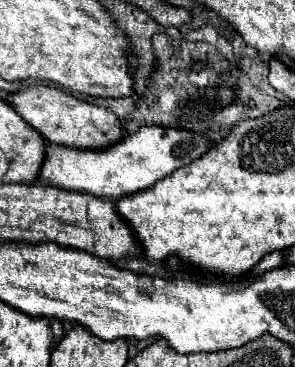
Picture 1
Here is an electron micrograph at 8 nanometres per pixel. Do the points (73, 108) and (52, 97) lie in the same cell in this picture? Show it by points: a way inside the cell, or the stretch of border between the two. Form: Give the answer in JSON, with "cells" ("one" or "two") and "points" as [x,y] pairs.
{"cells":"one","points":[[70,111]]}

